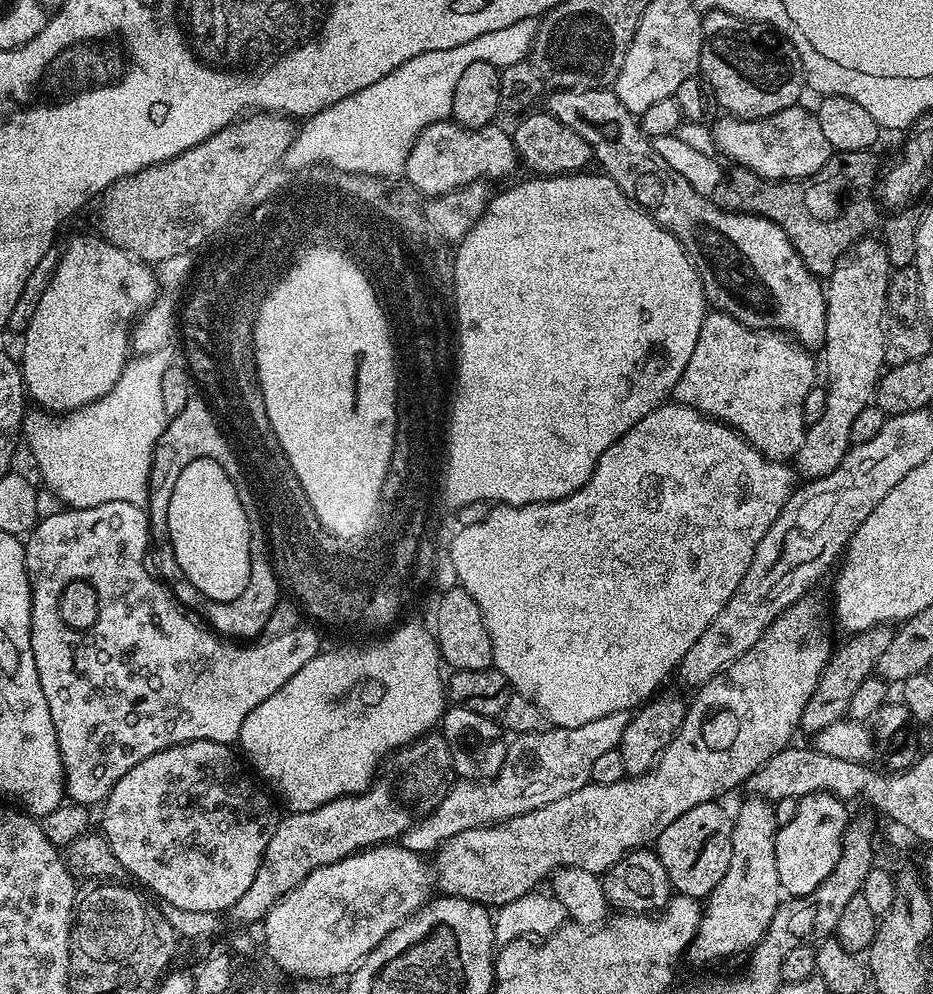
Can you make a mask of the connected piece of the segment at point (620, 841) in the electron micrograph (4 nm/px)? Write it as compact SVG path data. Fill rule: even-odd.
M809 594L786 609L742 658L695 689L696 697L688 704L684 725L652 771L610 782L610 786L590 782L574 790L574 794L566 794L566 798L558 798L558 802L550 802L533 812L454 834L454 838L440 845L434 853L435 887L437 884L445 896L499 906L537 891L541 887L540 879L544 880L558 868L581 867L603 874L628 852L651 845L662 830L666 830L674 818L686 814L686 810L694 810L699 804L711 804L723 792L739 784L741 787L773 754L793 743L792 735L800 728L802 710L806 710L806 702L810 702L810 694L814 694L814 686L818 686L818 678L832 657L834 643L824 625L824 604L814 597Z

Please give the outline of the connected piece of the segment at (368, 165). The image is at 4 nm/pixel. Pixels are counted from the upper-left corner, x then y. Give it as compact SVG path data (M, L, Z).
M522 18L522 22L513 22L502 30L490 30L490 34L462 42L462 46L430 50L410 58L410 62L402 62L386 78L378 78L378 82L358 90L358 94L350 94L305 119L284 156L283 167L289 170L293 165L307 164L313 159L330 159L344 168L394 172L403 177L406 158L418 134L426 126L451 117L458 77L474 62L490 62L490 66L501 69L528 60L539 25L537 18Z

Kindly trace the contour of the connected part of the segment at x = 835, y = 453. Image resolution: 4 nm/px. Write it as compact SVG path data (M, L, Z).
M870 239L857 240L837 262L835 270L826 280L826 334L822 345L822 368L823 371L824 368L828 371L826 406L822 409L822 418L805 427L802 446L794 457L795 471L799 475L801 472L805 476L803 479L808 482L821 480L823 476L830 474L830 470L834 470L838 462L842 462L842 458L853 446L850 429L854 426L854 418L858 418L858 414L862 414L862 410L866 410L873 403L876 386L886 368L883 323L890 265L888 249L879 239Z

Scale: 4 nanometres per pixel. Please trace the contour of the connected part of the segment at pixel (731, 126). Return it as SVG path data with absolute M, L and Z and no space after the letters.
M804 106L787 108L761 120L723 119L711 125L716 152L729 156L733 165L748 168L764 180L806 179L822 170L833 153L822 135L822 126L818 126L818 118Z

